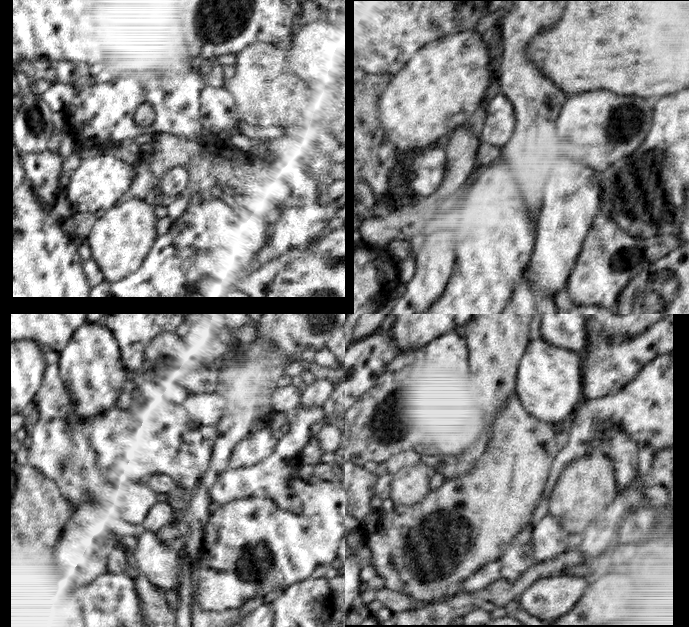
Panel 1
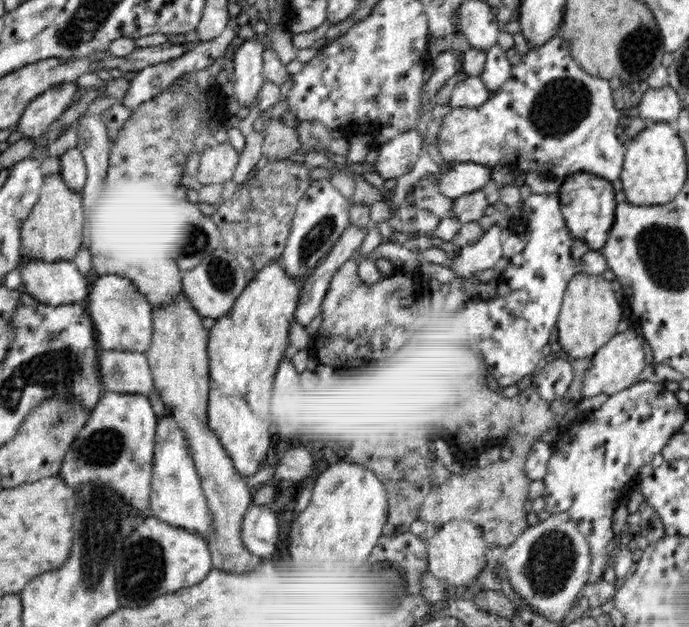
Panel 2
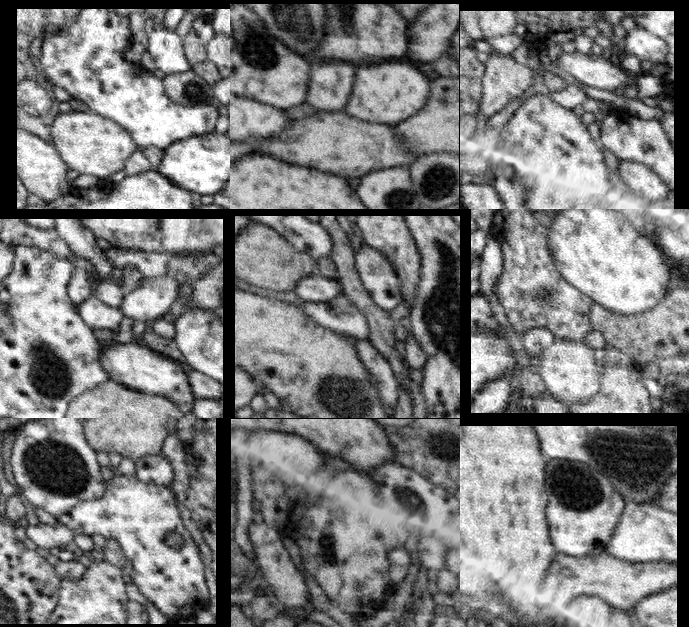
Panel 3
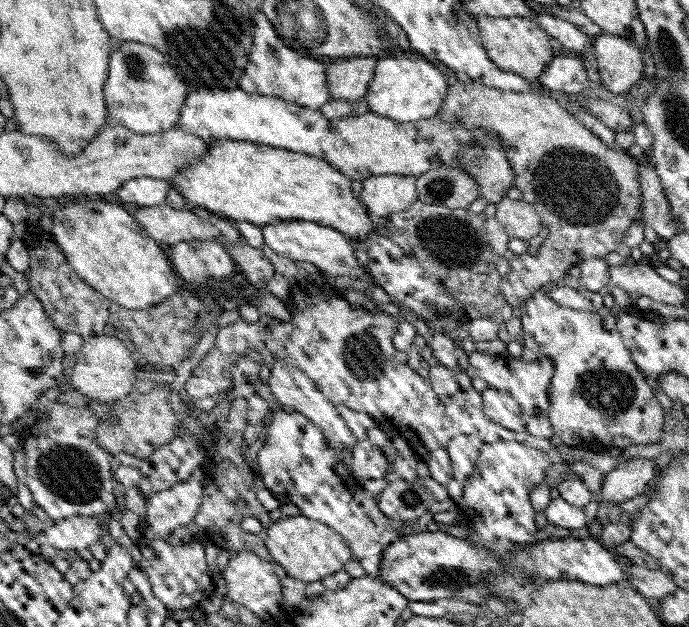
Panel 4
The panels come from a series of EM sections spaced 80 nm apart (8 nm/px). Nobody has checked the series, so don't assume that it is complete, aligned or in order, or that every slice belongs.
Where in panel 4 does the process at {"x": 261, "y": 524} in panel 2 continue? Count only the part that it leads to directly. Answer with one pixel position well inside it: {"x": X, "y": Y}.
{"x": 141, "y": 192}

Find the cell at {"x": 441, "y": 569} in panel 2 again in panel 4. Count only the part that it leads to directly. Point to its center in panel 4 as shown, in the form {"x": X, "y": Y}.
{"x": 105, "y": 371}

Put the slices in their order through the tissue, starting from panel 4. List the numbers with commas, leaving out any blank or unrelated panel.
4, 1, 3, 2

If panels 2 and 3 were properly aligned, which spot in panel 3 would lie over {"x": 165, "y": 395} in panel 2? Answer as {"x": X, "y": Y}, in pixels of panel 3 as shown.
{"x": 293, "y": 123}

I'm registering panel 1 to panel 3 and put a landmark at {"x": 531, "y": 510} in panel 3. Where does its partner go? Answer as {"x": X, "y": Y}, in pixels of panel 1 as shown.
{"x": 607, "y": 77}

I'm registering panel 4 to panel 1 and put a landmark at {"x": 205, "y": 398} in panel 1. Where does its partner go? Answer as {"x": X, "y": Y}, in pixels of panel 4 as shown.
{"x": 450, "y": 457}

